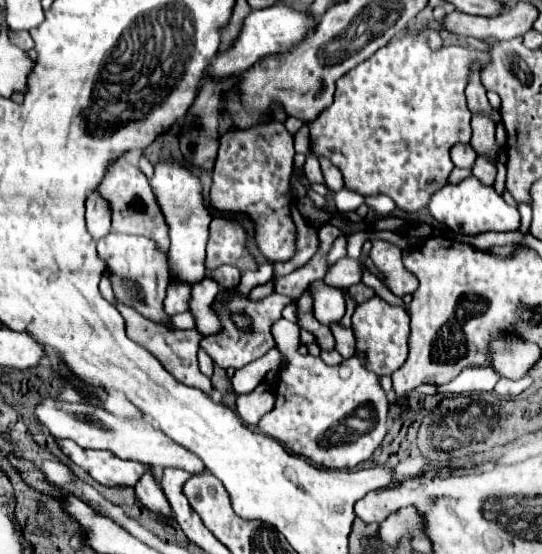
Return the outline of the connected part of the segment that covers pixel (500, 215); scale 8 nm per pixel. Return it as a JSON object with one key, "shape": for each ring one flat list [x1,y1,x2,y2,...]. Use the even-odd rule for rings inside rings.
{"shape":[[473,175,457,185,445,185,443,189,439,189,429,201,429,211,439,223,461,235,479,235,487,231,517,231,521,225,521,215,517,207,507,205,493,187,483,185]]}

